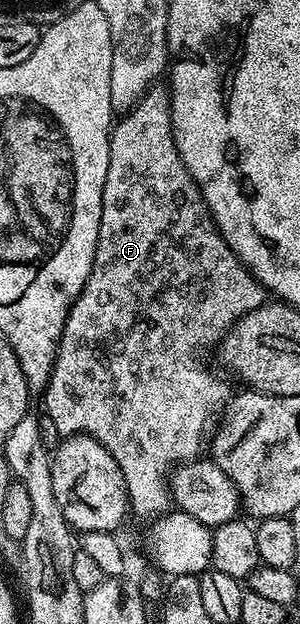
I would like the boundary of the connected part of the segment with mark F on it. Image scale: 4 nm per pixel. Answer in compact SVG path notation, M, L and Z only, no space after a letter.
M159 88L148 89L147 94L132 109L127 110L114 122L109 143L109 175L105 175L101 223L93 267L89 271L89 279L81 295L71 306L70 323L63 328L55 352L51 378L41 397L44 407L47 408L44 409L45 416L53 419L53 423L57 423L59 434L88 433L90 437L97 439L97 443L101 443L101 447L105 447L105 451L109 451L109 455L113 455L113 459L117 459L117 467L121 467L121 475L125 479L130 512L148 519L162 517L172 508L169 470L180 463L194 461L204 456L205 446L209 441L209 430L216 418L227 408L233 396L233 390L227 386L228 378L218 377L213 370L207 369L203 356L206 355L207 349L214 350L218 346L235 322L240 321L249 311L265 304L263 284L227 246L214 219L211 218L211 213L207 210L207 204L203 201L197 183L189 175L185 163L181 163L181 155L175 146L171 126L171 95L166 88Z

